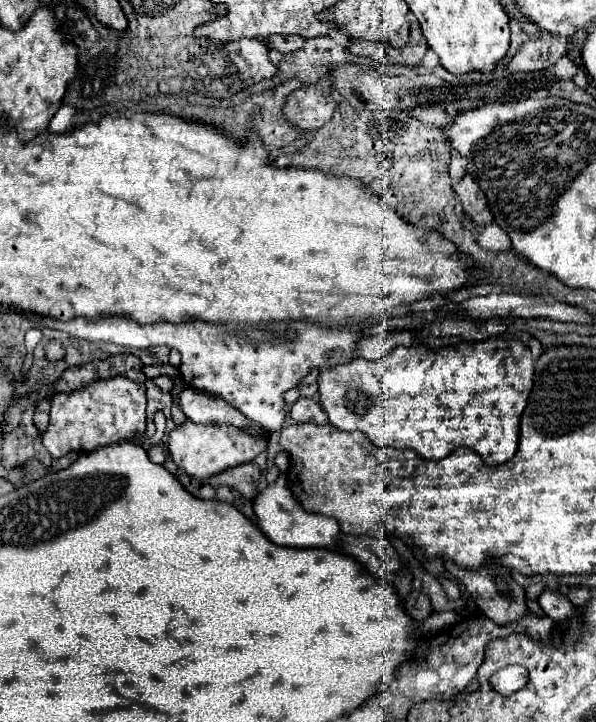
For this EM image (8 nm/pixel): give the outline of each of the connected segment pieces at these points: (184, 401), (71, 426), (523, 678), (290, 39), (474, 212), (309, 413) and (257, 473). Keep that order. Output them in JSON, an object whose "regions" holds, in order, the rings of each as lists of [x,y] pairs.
{"regions":[[[[185,387],[177,395],[177,399],[179,399],[177,401],[179,409],[193,423],[203,423],[203,425],[227,423],[249,433],[251,437],[265,437],[265,429],[261,425],[247,419],[243,413],[239,413],[235,407],[231,407],[217,395],[209,395],[209,393],[201,393],[197,389]]],[[[113,377],[107,381],[97,381],[89,387],[83,387],[81,391],[73,391],[73,393],[57,393],[47,397],[51,403],[51,419],[47,429],[43,431],[43,445],[45,449],[57,459],[67,455],[69,451],[75,453],[91,453],[99,447],[105,445],[115,445],[115,443],[125,443],[125,441],[133,441],[135,437],[145,435],[145,385],[137,385],[133,381],[129,381],[127,377]]],[[[503,669],[493,675],[491,683],[493,683],[495,691],[499,691],[501,695],[511,695],[527,683],[527,677],[529,677],[529,673],[525,669]]],[[[275,35],[275,37],[269,37],[269,47],[277,49],[281,53],[299,51],[303,45],[305,45],[305,39],[301,39],[297,35]]],[[[465,175],[455,187],[455,193],[461,197],[463,203],[463,211],[477,223],[477,225],[487,225],[493,223],[493,215],[487,207],[487,197],[483,195],[483,191],[479,189],[479,185],[475,183],[475,179],[471,175]]],[[[299,397],[295,401],[295,405],[291,407],[291,417],[295,423],[317,423],[317,425],[327,423],[327,413],[323,411],[323,407],[309,397]]],[[[243,463],[233,469],[217,473],[215,477],[209,479],[209,485],[211,487],[229,485],[229,487],[237,489],[245,499],[253,499],[257,495],[259,477],[261,477],[261,469],[255,463]]]]}

